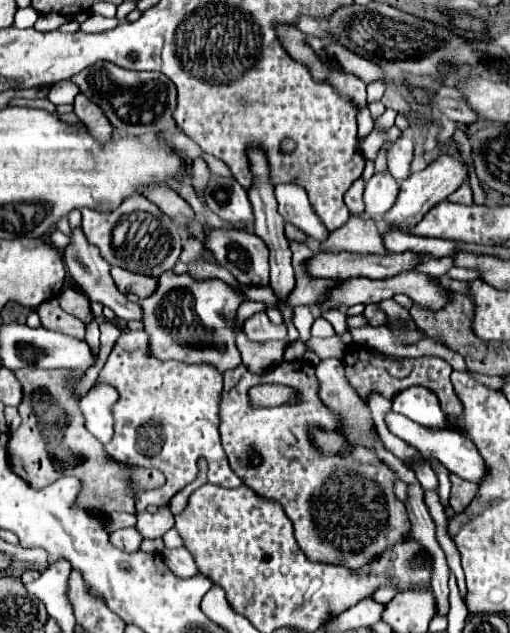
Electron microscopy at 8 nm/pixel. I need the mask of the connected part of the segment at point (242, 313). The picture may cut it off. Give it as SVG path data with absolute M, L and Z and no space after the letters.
M246 300L238 308L237 312L238 323L242 325L244 321L248 319L250 316L254 315L257 312L266 310L267 306L265 303Z

